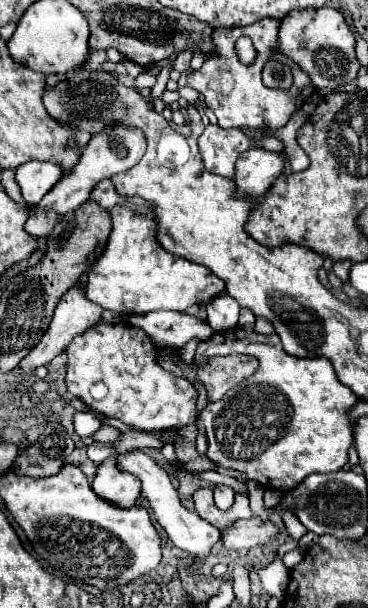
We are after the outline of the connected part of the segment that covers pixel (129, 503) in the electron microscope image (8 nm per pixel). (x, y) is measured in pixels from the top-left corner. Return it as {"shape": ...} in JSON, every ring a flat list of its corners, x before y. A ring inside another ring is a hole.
{"shape":[[108,458,98,466,98,472,92,480,92,490,106,502,126,510,136,506,140,496,140,482,132,474,120,472,114,466,114,458]]}

